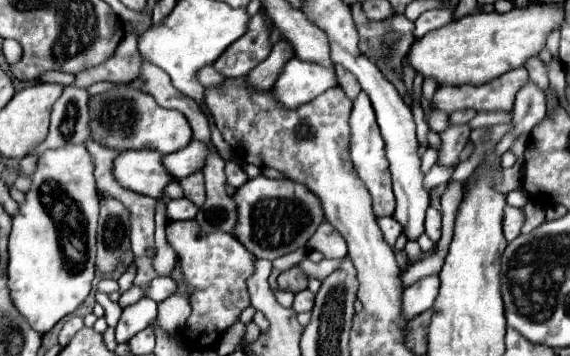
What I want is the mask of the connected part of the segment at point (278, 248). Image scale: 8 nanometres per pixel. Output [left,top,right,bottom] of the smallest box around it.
[234,176,324,260]

